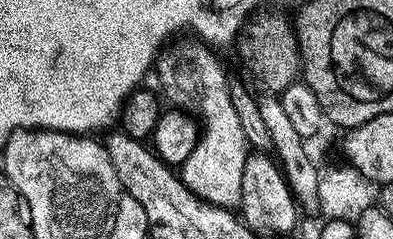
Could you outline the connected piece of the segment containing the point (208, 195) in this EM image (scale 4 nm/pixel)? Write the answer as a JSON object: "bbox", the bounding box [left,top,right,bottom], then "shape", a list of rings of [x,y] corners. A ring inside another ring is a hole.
{"bbox":[178,41,250,210],"shape":[[[198,41],[186,46],[182,51],[184,69],[187,73],[181,75],[182,82],[178,85],[178,104],[187,112],[193,113],[202,126],[202,136],[196,151],[190,155],[190,159],[180,169],[180,178],[184,185],[192,193],[198,195],[204,201],[216,205],[221,209],[235,210],[243,199],[243,176],[246,172],[247,161],[250,158],[250,146],[238,117],[238,110],[233,105],[231,87],[232,79],[217,55],[209,46]]]}

